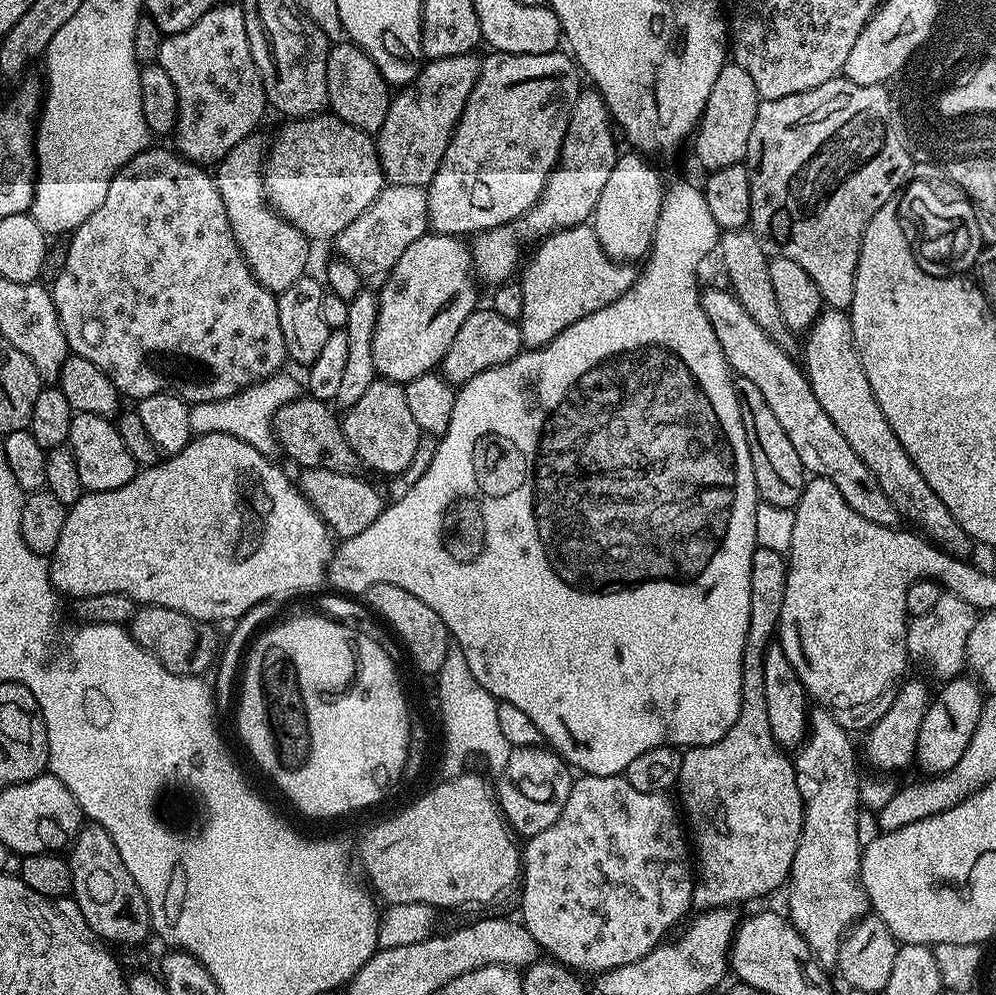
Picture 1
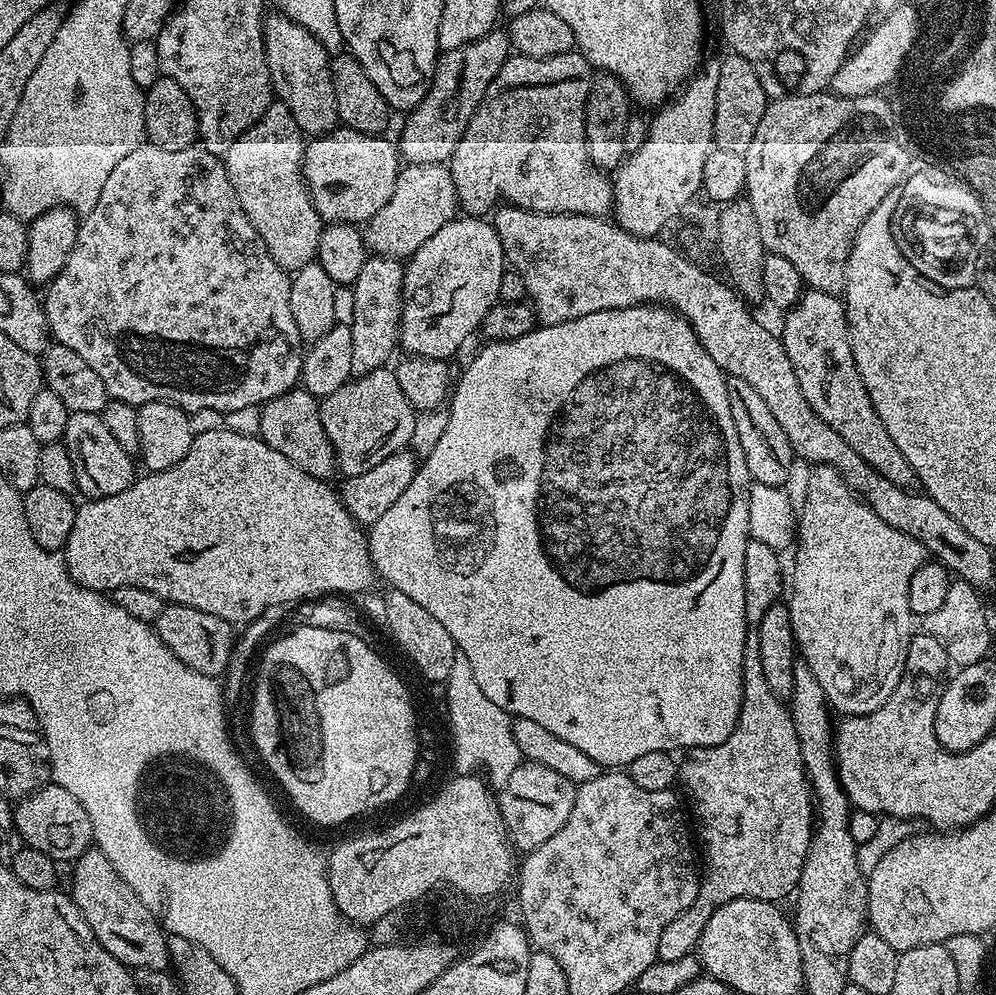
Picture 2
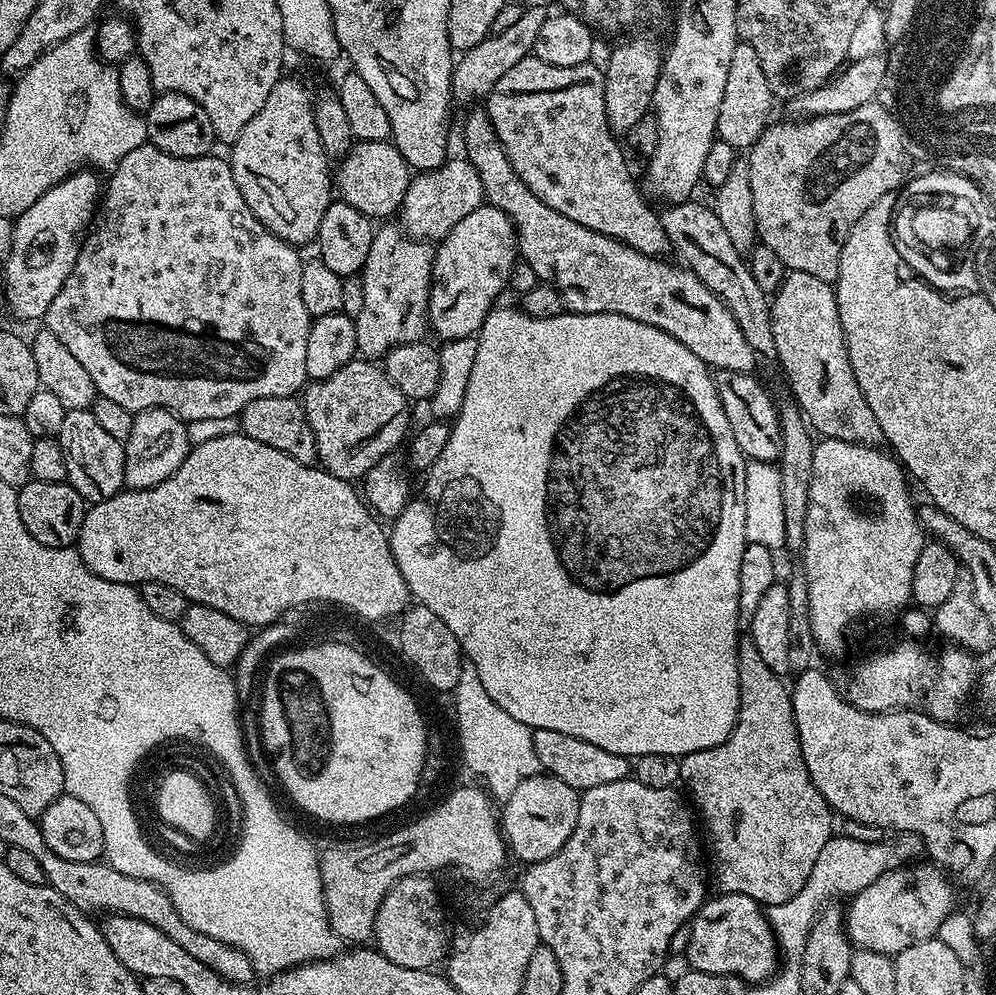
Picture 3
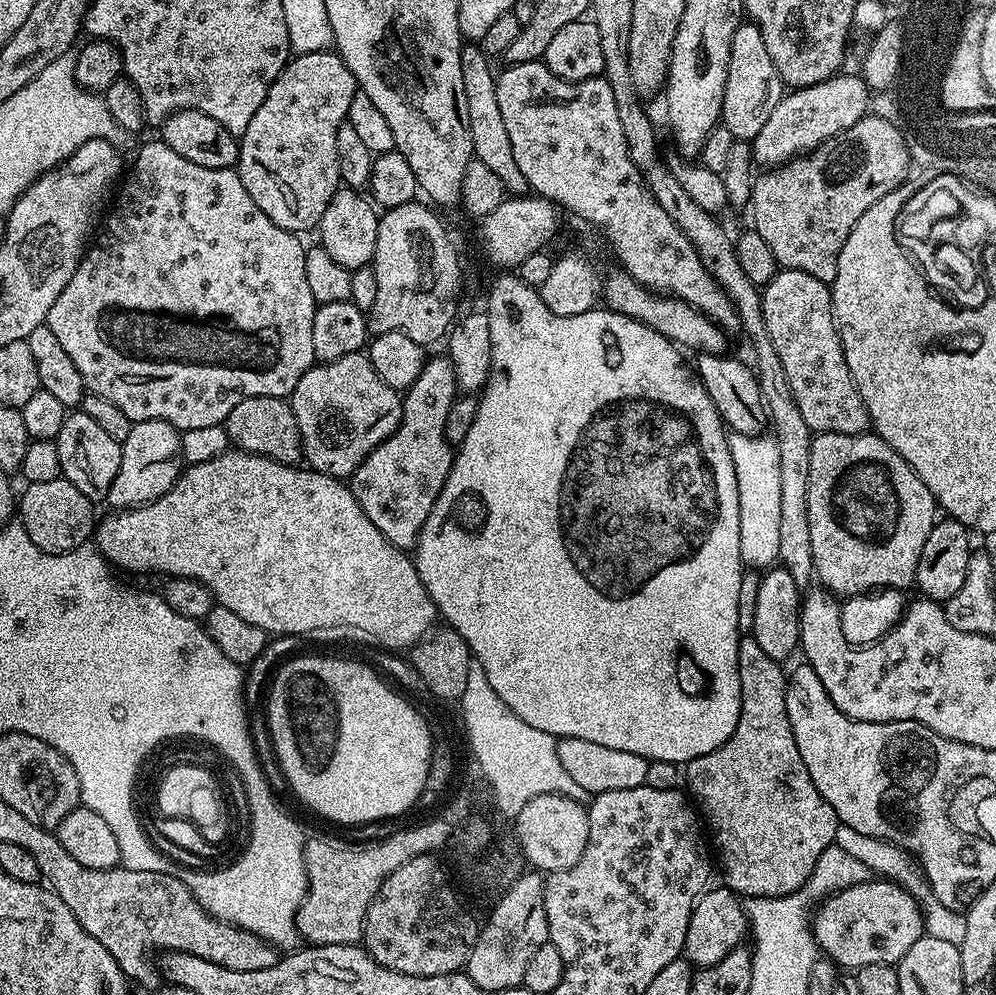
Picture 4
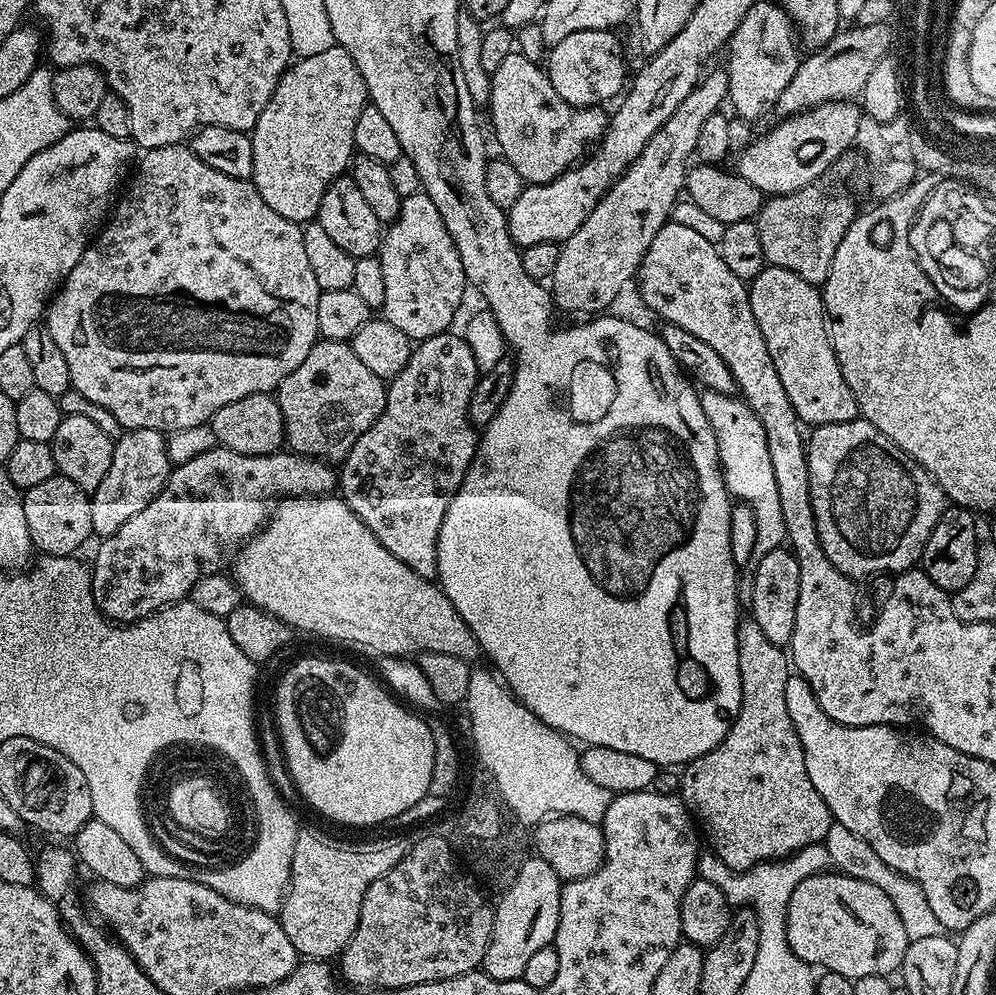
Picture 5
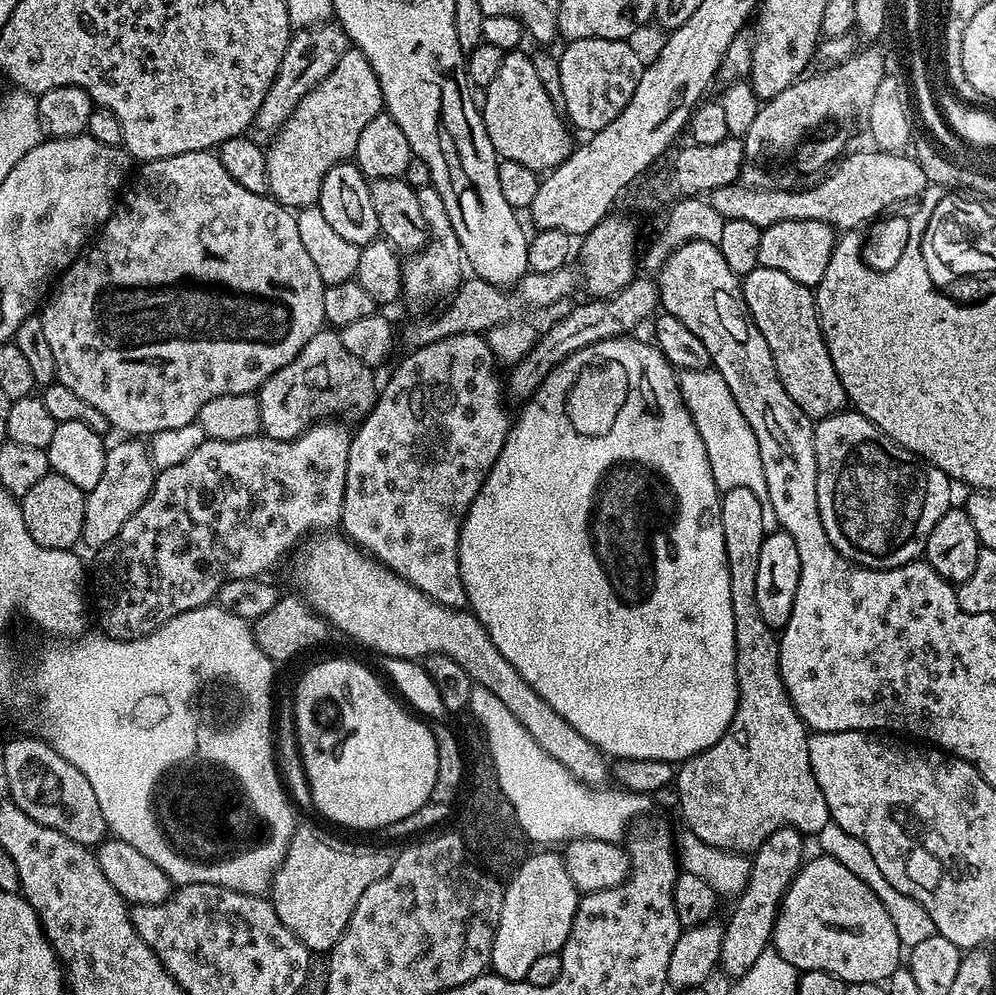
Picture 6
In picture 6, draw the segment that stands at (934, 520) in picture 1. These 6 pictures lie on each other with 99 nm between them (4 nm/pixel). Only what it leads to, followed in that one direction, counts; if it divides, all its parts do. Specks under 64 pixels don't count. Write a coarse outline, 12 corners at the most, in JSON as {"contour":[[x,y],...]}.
{"contour":[[755,268],[744,301],[786,394],[845,411],[813,289]]}

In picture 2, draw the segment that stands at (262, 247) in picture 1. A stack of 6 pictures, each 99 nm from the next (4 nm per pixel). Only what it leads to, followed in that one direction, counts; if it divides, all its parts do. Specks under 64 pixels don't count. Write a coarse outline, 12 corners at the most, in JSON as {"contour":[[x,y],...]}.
{"contour":[[274,102],[223,157],[274,262],[316,260],[326,227],[306,137]]}

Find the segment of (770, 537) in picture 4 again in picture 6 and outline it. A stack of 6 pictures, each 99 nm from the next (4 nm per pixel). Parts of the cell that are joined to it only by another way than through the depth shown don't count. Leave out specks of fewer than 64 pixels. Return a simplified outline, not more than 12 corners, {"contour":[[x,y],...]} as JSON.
{"contour":[[681,371],[716,487],[754,490],[777,531],[758,438],[726,378]]}

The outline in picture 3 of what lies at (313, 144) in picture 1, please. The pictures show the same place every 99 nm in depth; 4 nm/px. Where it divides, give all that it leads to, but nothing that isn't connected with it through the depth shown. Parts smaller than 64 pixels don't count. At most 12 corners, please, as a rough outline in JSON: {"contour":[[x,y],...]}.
{"contour":[[388,140],[353,143],[334,188],[363,216],[392,218],[410,169]]}

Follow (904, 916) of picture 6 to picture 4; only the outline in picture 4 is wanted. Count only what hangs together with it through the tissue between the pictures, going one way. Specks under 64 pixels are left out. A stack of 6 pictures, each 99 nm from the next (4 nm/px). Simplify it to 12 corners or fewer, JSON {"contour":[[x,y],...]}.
{"contour":[[841,824],[835,843],[920,905],[927,935],[957,946],[965,913],[932,893],[912,853]]}

